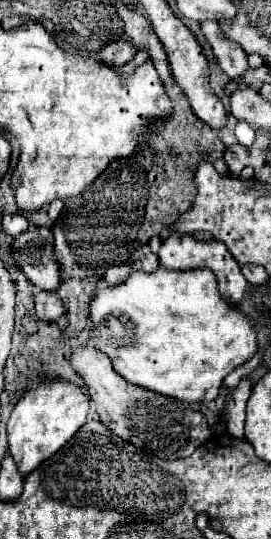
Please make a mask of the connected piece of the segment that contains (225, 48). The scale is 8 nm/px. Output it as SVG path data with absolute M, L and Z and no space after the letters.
M210 19L202 21L202 33L204 33L206 41L212 45L212 51L218 59L220 69L230 79L238 79L240 75L244 75L244 71L248 69L248 63L246 63L246 53L242 51L242 47L238 47L238 43L230 41L226 35L222 35L216 21L210 21Z

